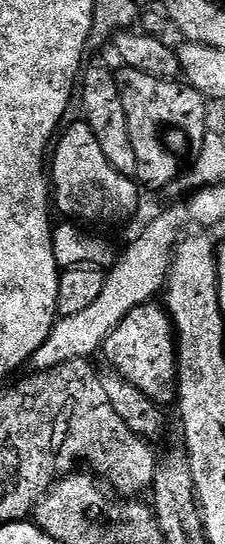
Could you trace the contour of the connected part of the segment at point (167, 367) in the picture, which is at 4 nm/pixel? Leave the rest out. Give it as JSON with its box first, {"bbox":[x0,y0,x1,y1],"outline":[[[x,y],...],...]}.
{"bbox":[104,304,176,404],"outline":[[[147,304],[128,312],[106,338],[104,355],[109,365],[159,404],[176,398],[176,335],[169,314],[161,305]]]}

